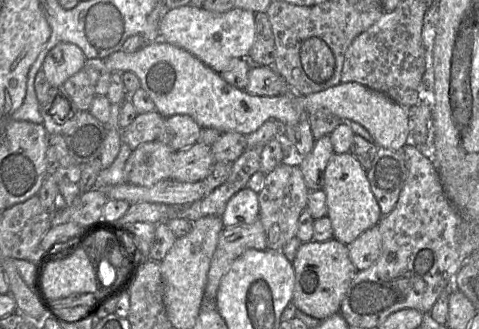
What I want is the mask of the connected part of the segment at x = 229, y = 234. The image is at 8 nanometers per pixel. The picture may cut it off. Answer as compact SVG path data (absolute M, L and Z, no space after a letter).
M259 219L249 225L223 228L208 271L204 290L207 299L216 299L222 277L234 260L248 249L267 249L265 230Z

